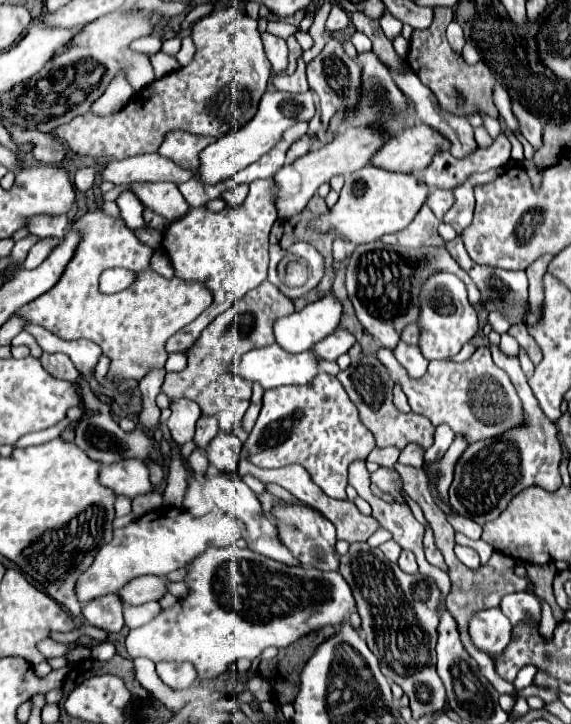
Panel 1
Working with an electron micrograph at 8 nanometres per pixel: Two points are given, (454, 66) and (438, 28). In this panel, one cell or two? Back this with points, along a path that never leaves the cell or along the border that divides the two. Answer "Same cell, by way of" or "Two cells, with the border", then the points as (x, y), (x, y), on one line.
Same cell, by way of (435, 52)

